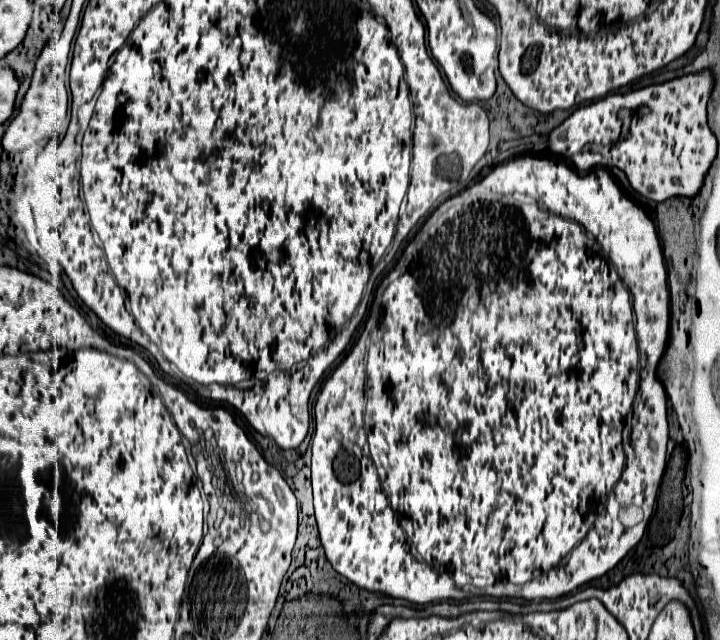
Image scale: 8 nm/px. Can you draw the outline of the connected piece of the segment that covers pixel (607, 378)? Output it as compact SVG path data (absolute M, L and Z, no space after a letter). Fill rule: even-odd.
M518 156L494 166L480 182L442 202L406 246L404 256L410 256L406 258L408 268L382 296L384 314L370 332L368 354L364 340L356 342L328 376L314 406L314 510L320 540L332 568L358 588L382 592L420 606L478 596L552 600L604 576L640 542L652 516L666 466L668 406L666 392L656 376L656 366L664 354L664 338L668 338L670 294L654 222L620 190L606 168L580 174L560 158ZM638 312L650 314L652 322L646 320L638 324ZM628 504L636 504L644 510L644 520L632 528L624 528L618 520L618 510Z

